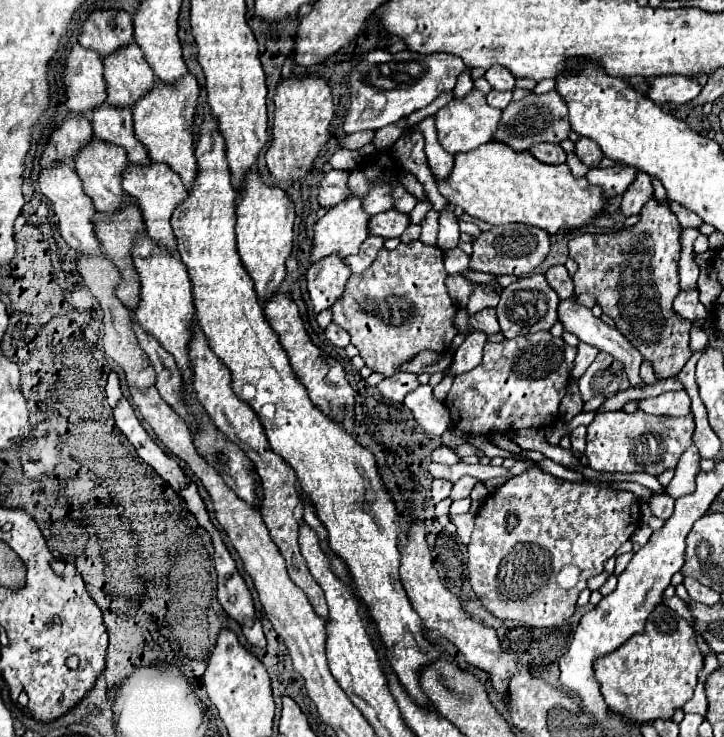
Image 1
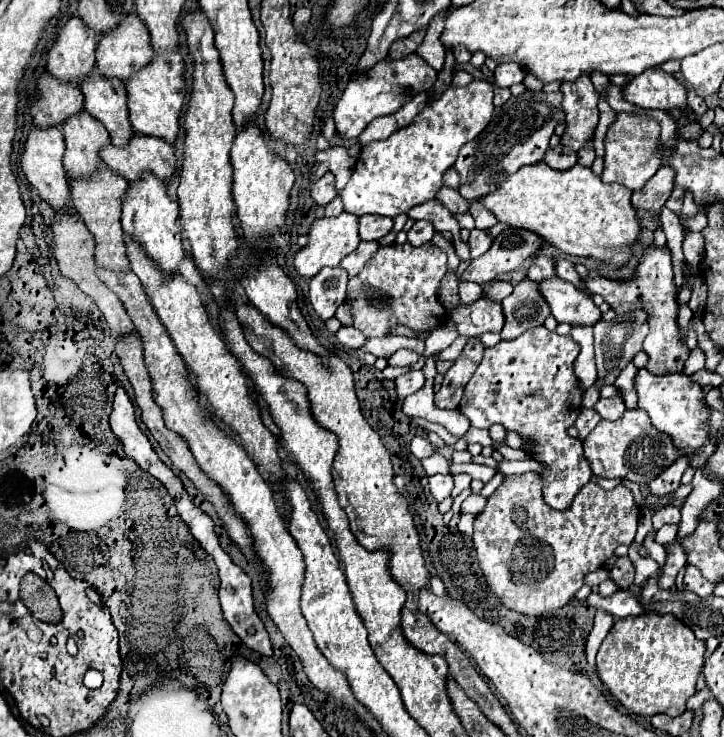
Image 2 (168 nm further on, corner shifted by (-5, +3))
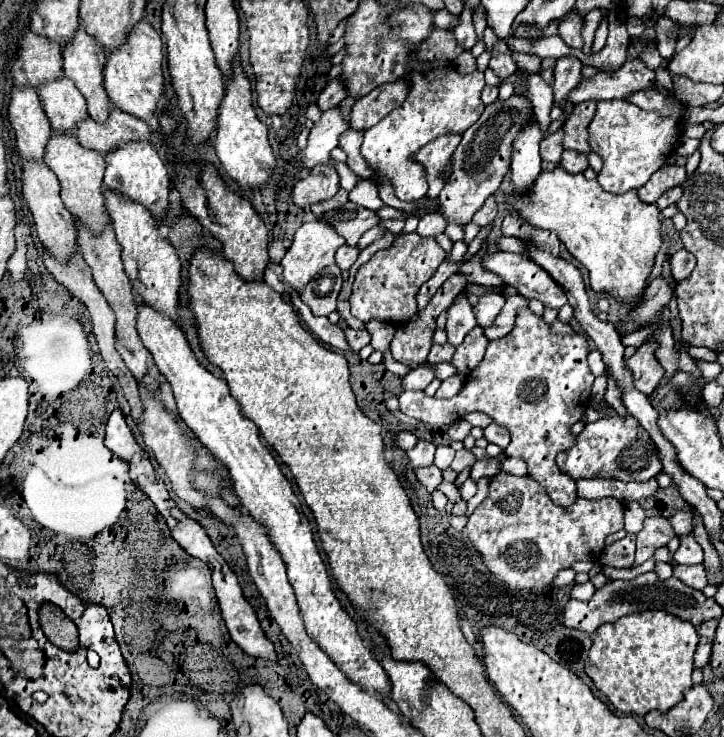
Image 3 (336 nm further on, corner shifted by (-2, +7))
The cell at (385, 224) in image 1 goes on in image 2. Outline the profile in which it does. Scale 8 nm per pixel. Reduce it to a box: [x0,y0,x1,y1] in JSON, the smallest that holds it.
[359,216,393,240]

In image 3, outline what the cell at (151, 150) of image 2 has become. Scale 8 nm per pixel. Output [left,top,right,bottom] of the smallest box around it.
[76,108,152,154]

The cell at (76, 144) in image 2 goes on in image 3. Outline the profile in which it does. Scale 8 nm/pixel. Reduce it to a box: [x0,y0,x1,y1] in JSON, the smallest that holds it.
[38,76,88,134]

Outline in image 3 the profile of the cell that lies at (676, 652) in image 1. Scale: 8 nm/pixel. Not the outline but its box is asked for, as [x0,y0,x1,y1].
[584,610,700,716]

